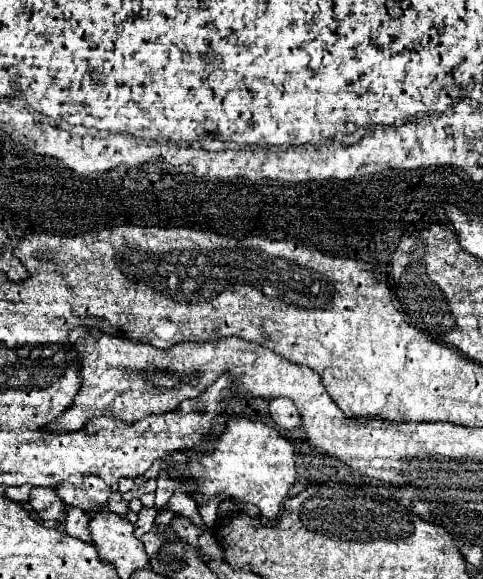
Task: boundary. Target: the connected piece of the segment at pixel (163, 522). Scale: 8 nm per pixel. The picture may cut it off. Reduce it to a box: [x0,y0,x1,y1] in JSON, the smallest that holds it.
[155,511,175,537]

